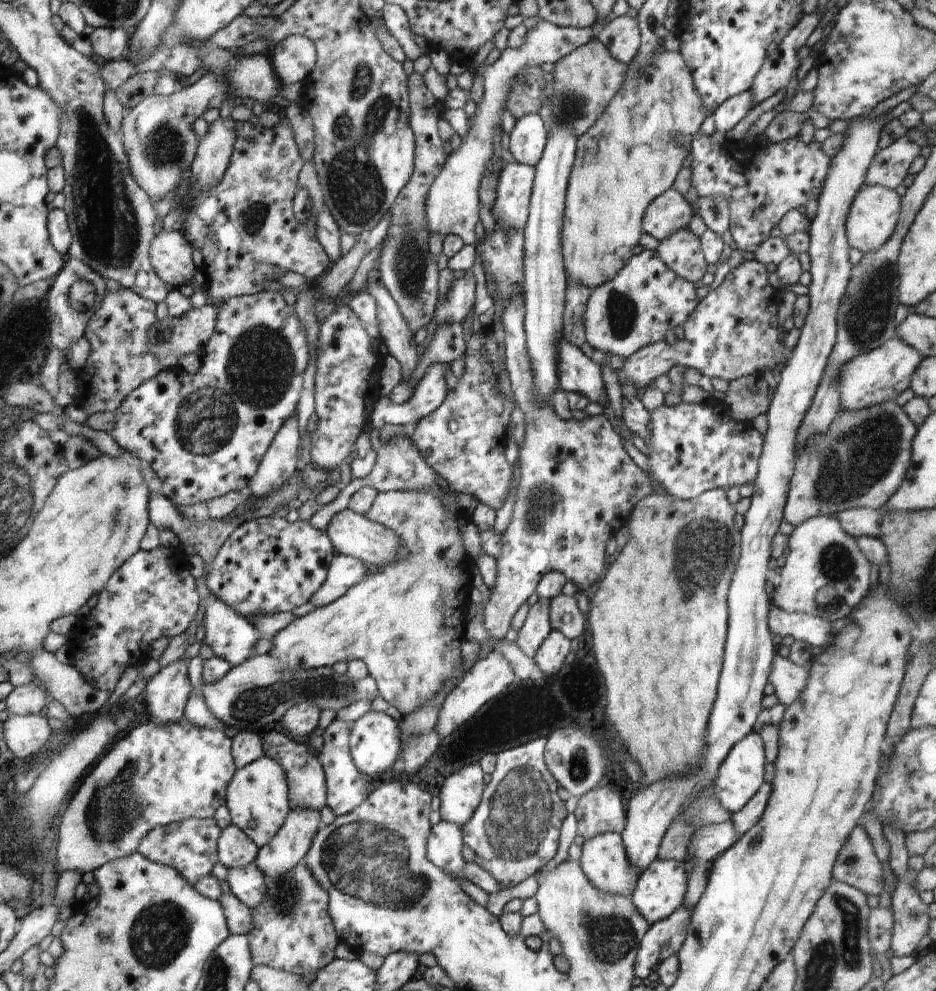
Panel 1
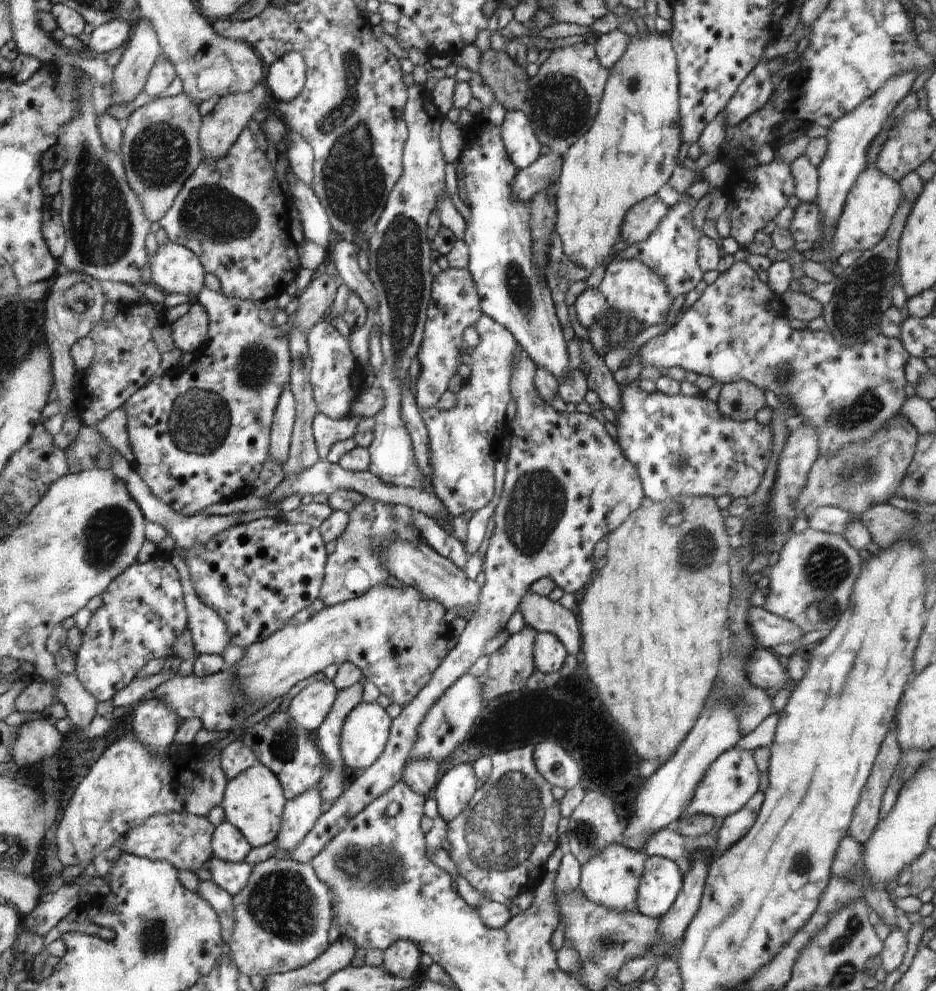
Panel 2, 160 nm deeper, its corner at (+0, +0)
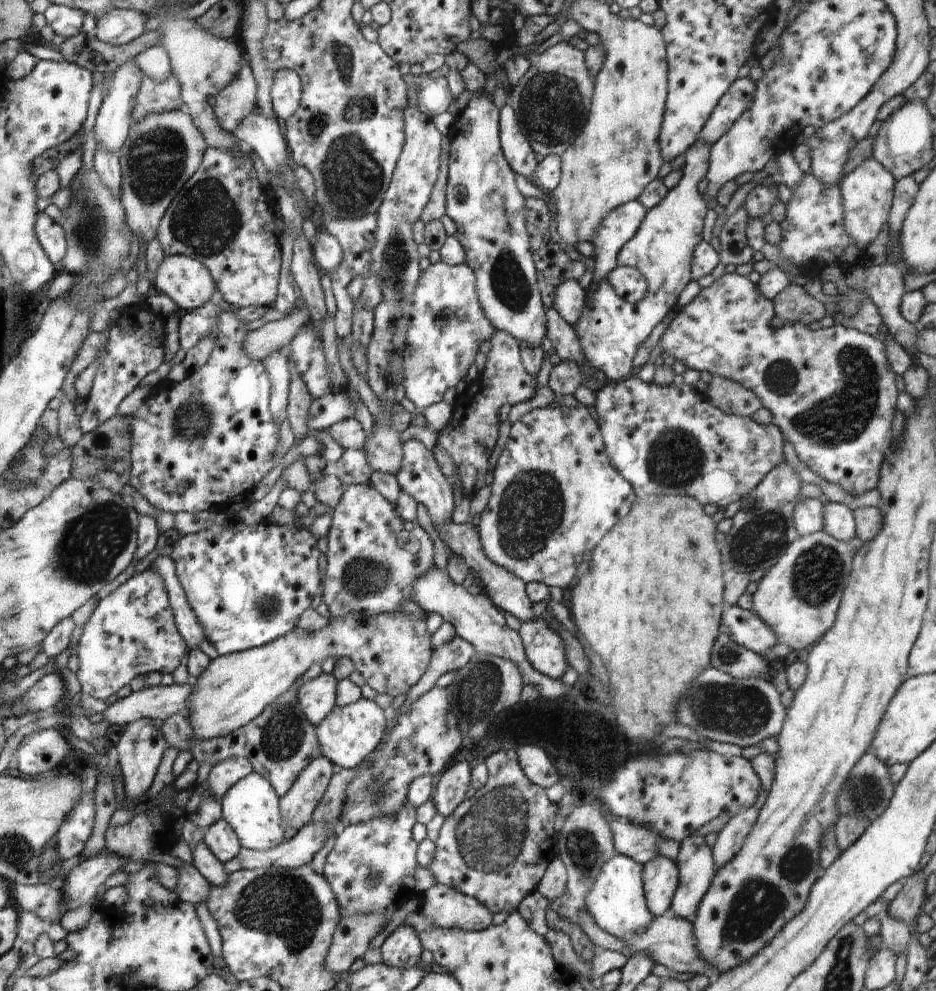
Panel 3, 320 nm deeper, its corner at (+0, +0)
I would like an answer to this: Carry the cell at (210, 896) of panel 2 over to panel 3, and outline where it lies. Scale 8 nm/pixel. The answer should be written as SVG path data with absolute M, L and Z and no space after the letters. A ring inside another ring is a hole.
M184 863L176 868L178 871L178 880L173 889L179 893L179 897L187 903L196 904L206 902L207 896L211 894L209 882L200 874L195 865Z

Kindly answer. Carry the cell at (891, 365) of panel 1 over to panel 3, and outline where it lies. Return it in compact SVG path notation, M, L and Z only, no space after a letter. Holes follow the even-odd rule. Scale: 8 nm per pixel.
M736 272L720 276L717 280L713 280L713 284L706 288L701 288L698 295L685 307L677 311L676 316L671 320L670 326L665 329L664 334L660 338L660 346L663 352L674 356L675 360L683 362L687 368L694 370L706 370L712 375L721 375L727 379L733 380L738 384L751 390L758 396L766 410L772 415L772 424L775 424L783 434L786 442L792 442L796 454L806 466L821 476L830 484L838 484L850 495L861 495L873 488L877 488L879 479L879 470L884 462L885 453L888 452L894 444L893 436L893 416L897 411L897 396L899 393L895 383L895 374L888 364L888 359L884 350L883 340L877 340L869 334L860 332L853 328L846 328L842 325L833 325L831 327L811 330L801 322L782 321L777 316L773 307L773 300L764 298L758 290L757 284L752 283L747 276L743 277Z

